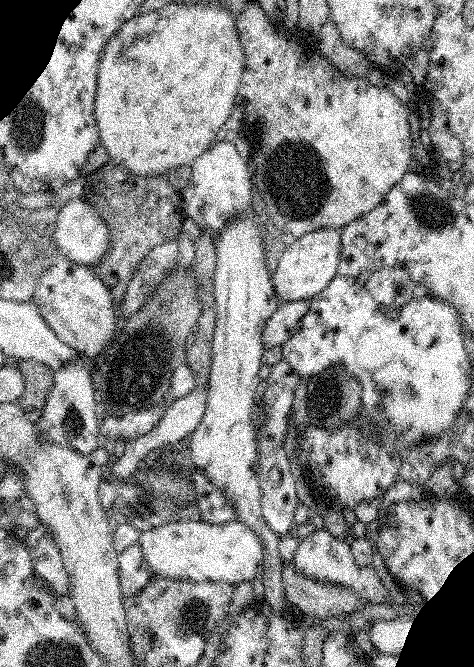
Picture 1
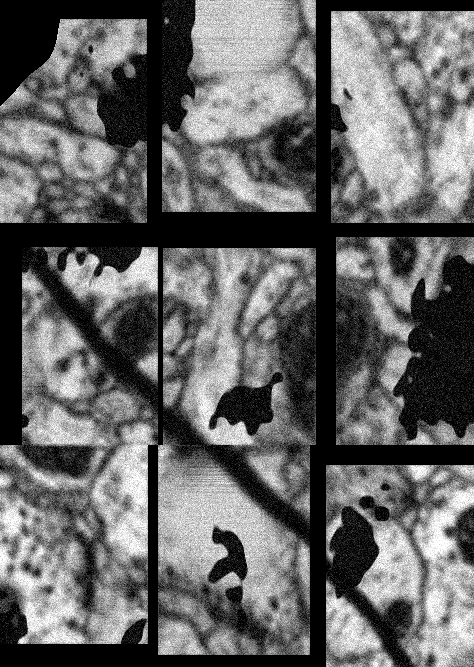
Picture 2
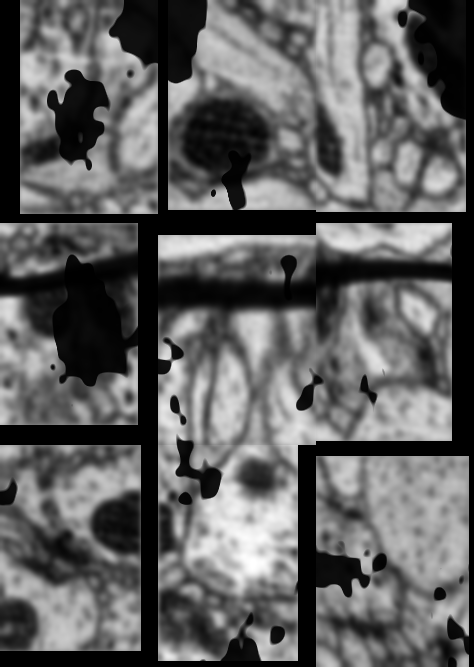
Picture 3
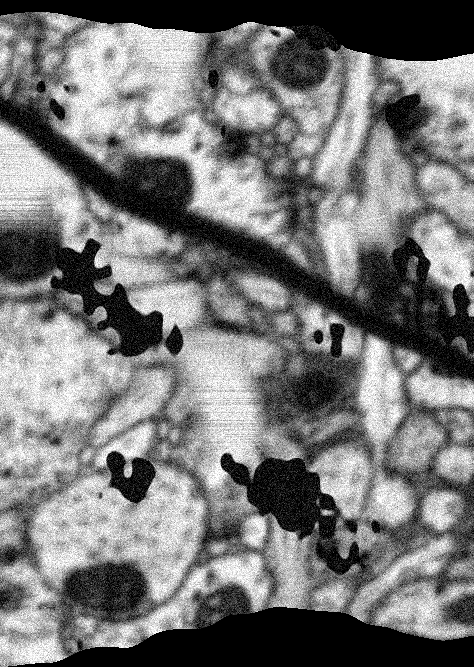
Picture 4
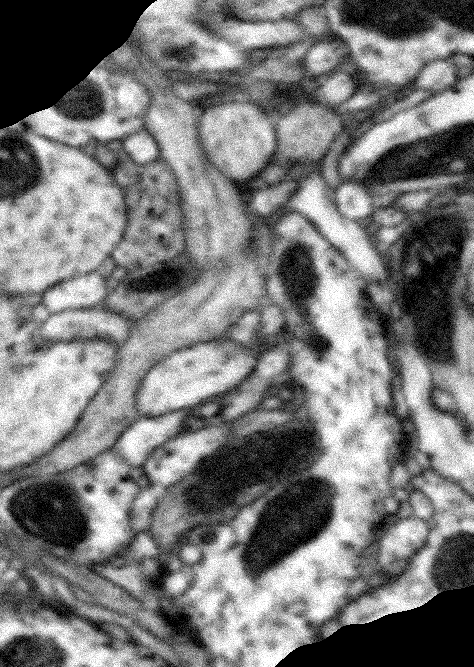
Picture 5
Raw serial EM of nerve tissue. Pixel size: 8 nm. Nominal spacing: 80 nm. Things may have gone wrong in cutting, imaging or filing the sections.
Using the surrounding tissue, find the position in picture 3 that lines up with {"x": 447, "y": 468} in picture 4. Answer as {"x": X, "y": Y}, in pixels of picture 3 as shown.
{"x": 413, "y": 168}

